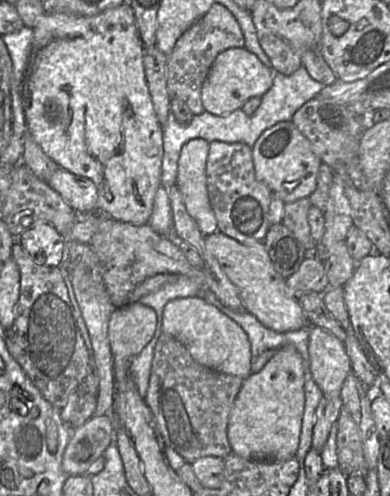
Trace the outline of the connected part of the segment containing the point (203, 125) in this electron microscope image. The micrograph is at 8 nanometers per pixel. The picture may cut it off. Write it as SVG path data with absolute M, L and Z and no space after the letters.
M300 66L294 73L284 75L275 73L272 86L262 96L261 104L251 116L248 116L242 108L229 114L217 116L208 111L200 115L194 115L188 125L179 123L172 112L163 127L163 159L161 184L167 189L177 183L178 161L183 145L191 139L201 138L209 143L221 141L226 143L244 143L251 148L257 139L268 128L283 121L292 121L294 114L310 99L319 95L325 87L314 80L304 66Z

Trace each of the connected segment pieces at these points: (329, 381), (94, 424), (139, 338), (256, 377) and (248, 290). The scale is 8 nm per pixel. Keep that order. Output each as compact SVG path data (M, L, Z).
M311 325L308 353L312 377L323 394L338 392L341 394L343 382L351 370L350 359L345 350L344 343L327 329Z
M113 412L113 415L94 415L72 430L62 459L64 472L69 476L86 474L91 463L109 446L116 429L117 420Z
M139 302L116 307L109 320L109 341L113 355L114 396L117 385L125 383L133 359L152 339L156 312Z
M286 344L257 373L244 379L229 414L227 436L234 453L253 461L296 456L304 413L304 366L297 349Z
M217 230L205 236L205 245L238 288L245 310L265 327L276 332L289 332L309 324L299 301L288 289L286 279L274 269L263 242L242 243Z

